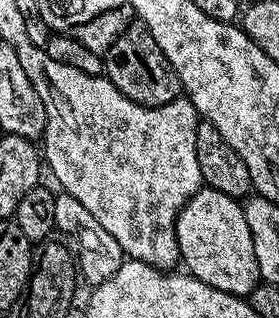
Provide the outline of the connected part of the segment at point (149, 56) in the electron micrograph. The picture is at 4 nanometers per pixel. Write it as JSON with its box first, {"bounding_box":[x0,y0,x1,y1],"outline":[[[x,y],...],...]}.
{"bounding_box":[103,21,183,107],"outline":[[[138,21],[128,23],[126,29],[113,41],[113,45],[103,55],[105,77],[129,101],[139,103],[142,107],[160,107],[169,101],[180,98],[183,86],[169,65],[169,57],[161,53],[161,45],[153,41],[153,33]]]}

